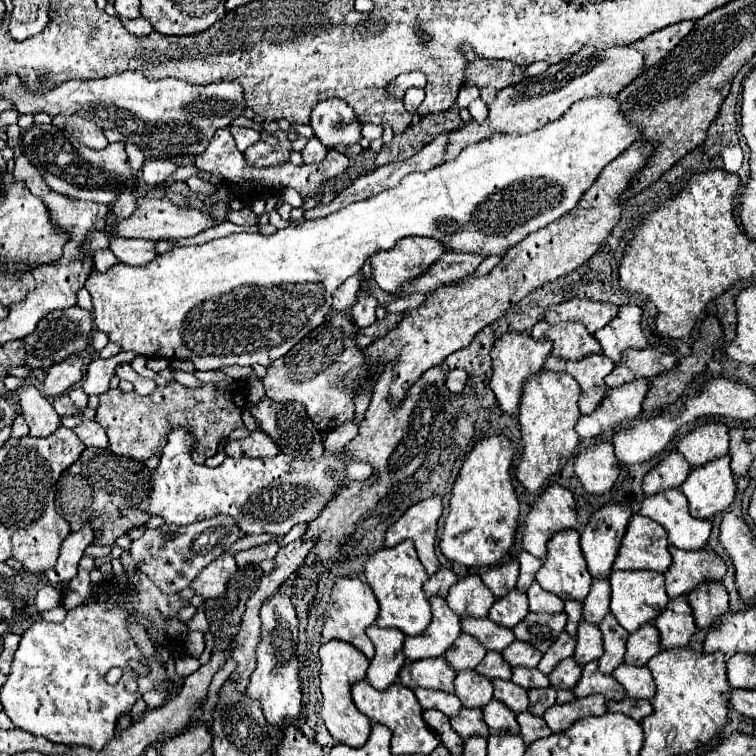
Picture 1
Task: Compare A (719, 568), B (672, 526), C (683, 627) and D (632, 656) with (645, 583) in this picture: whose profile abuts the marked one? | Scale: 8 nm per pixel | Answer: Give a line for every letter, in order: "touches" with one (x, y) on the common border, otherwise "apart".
A: touches (664, 586)
B: apart
C: touches (662, 610)
D: touches (641, 626)

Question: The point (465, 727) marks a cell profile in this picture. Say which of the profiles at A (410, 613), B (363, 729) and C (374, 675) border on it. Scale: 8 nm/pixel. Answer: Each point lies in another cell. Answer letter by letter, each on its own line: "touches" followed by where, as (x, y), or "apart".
A: apart
B: apart
C: apart

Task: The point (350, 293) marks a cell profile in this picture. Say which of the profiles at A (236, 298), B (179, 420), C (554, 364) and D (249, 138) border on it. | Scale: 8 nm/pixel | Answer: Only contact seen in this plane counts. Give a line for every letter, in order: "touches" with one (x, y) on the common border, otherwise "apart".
A: touches (339, 286)
B: apart
C: apart
D: apart

